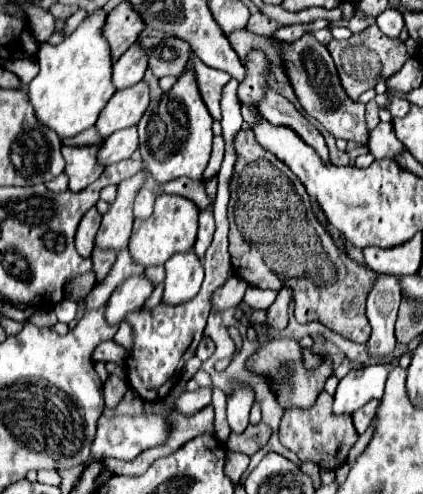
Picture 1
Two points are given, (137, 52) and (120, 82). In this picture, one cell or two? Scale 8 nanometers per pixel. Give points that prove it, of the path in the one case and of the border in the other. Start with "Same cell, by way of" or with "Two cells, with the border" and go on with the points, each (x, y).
Same cell, by way of (121, 74)

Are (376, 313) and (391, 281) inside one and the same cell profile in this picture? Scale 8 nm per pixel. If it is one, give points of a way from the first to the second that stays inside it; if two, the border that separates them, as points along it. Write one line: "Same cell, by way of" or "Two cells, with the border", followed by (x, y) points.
Same cell, by way of (370, 302)

